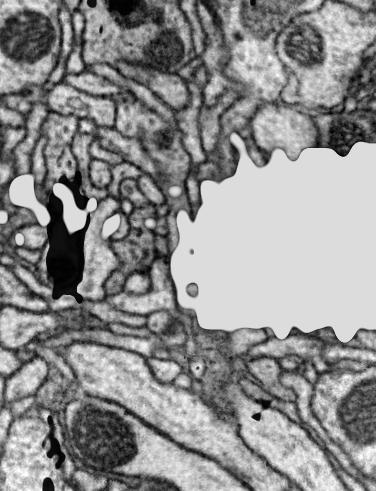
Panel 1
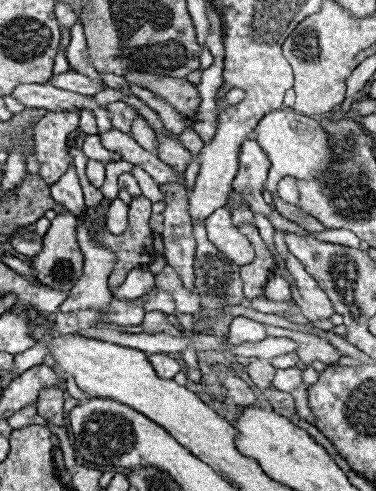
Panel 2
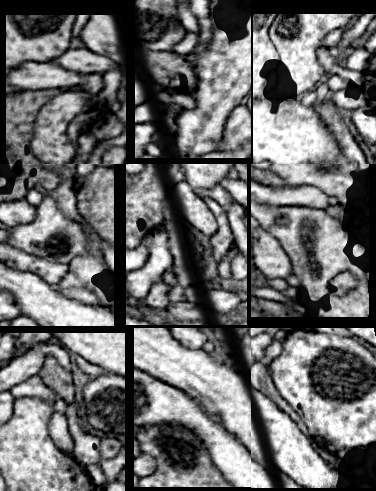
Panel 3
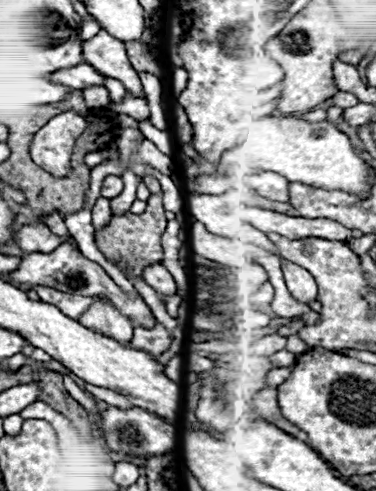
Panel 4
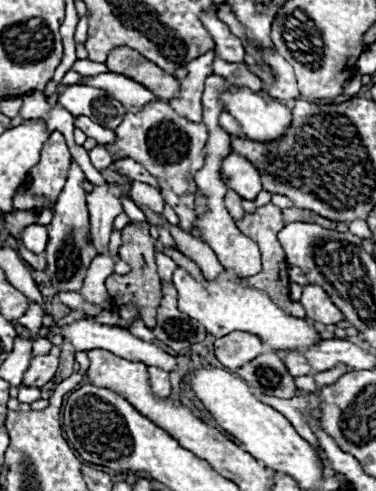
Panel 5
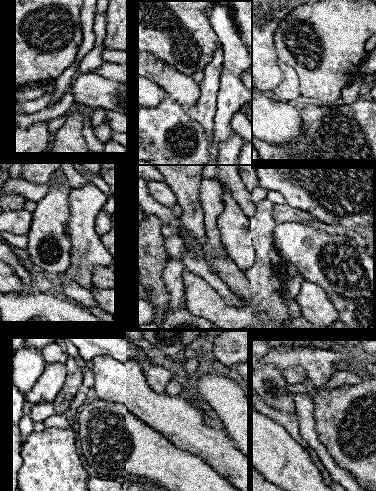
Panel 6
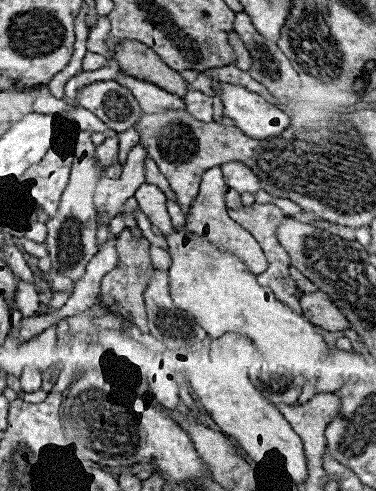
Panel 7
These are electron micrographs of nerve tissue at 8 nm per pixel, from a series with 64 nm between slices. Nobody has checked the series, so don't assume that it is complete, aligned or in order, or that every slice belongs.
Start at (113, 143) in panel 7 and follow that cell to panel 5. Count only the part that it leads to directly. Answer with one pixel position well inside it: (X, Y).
(100, 157)

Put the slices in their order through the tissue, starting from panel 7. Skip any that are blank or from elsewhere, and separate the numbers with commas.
7, 5, 6, 1, 2, 3, 4

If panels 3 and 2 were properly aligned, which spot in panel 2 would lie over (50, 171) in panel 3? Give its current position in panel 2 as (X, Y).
(62, 199)

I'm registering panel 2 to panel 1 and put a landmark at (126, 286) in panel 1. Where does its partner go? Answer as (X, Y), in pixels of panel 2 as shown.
(128, 285)

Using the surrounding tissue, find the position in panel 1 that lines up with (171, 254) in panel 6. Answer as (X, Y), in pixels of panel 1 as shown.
(159, 250)

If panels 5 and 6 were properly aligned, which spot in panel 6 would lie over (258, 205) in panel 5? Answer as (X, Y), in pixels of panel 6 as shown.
(251, 201)

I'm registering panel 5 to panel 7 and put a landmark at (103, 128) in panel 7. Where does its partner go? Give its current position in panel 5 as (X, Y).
(93, 131)

